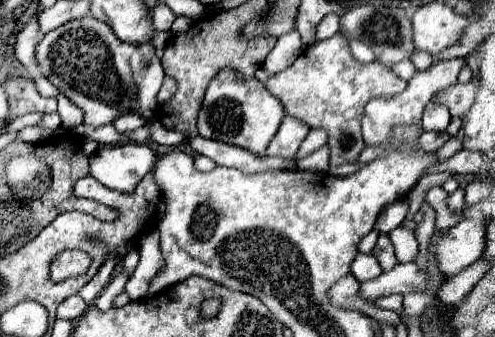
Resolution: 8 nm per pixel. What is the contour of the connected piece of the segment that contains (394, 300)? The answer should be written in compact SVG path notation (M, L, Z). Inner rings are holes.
M390 295L390 297L386 297L386 299L384 299L384 305L380 305L380 307L398 311L398 315L402 317L402 321L406 321L406 319L404 319L404 313L402 313L402 297L400 297L400 295Z

